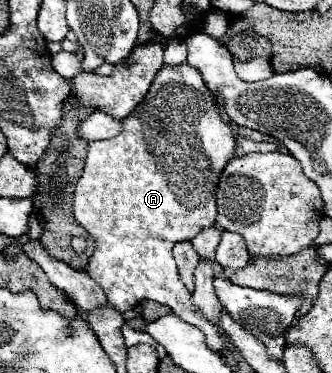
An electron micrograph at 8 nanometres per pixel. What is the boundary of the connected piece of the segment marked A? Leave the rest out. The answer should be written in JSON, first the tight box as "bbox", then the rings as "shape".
{"bbox":[74,65,236,355],"shape":[[[176,65],[176,67],[162,67],[158,71],[158,75],[154,77],[152,81],[152,87],[150,91],[146,93],[144,101],[122,121],[122,131],[112,137],[112,139],[102,139],[102,141],[90,141],[90,149],[88,149],[88,155],[86,155],[86,165],[84,165],[84,173],[76,185],[76,191],[74,191],[74,217],[80,221],[80,225],[90,233],[90,237],[96,241],[96,247],[94,247],[94,253],[86,265],[86,273],[104,289],[106,297],[108,297],[108,303],[118,311],[118,313],[126,313],[130,311],[134,305],[146,301],[146,299],[152,299],[156,303],[162,303],[162,305],[168,305],[182,321],[202,329],[206,333],[206,345],[210,349],[214,349],[216,353],[224,355],[224,343],[218,335],[218,329],[214,329],[214,325],[210,325],[198,311],[196,307],[192,305],[190,301],[190,293],[188,289],[182,285],[180,281],[180,275],[178,275],[178,269],[176,269],[176,261],[172,259],[172,247],[178,243],[178,241],[188,241],[192,239],[196,233],[200,233],[204,227],[212,227],[214,221],[216,221],[216,185],[218,185],[218,179],[220,179],[220,173],[222,169],[226,167],[226,163],[234,157],[234,147],[236,147],[236,141],[232,137],[232,131],[228,127],[228,123],[222,121],[220,113],[218,113],[218,107],[214,105],[214,99],[210,95],[210,91],[206,89],[202,77],[198,75],[196,69],[192,69],[190,65]]]}

